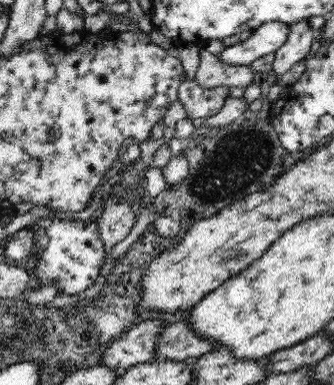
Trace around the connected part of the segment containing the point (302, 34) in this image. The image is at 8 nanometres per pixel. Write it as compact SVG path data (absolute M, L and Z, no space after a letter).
M308 20L290 25L286 43L275 51L275 59L272 63L274 83L280 80L295 64L306 60L306 55L314 41L316 41L316 32L310 28Z

